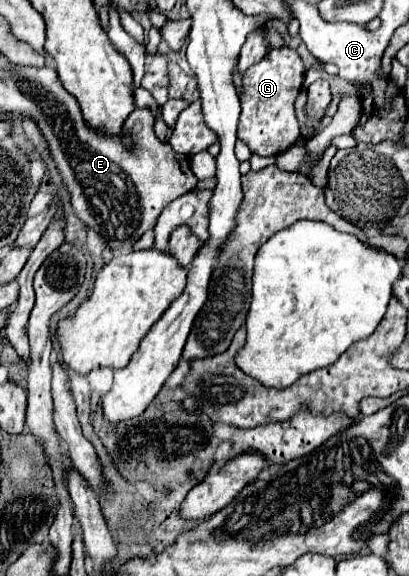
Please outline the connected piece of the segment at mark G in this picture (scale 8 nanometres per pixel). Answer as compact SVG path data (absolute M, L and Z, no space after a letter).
M287 46L271 50L261 62L245 70L241 78L243 94L241 98L241 122L237 126L237 138L243 140L253 154L277 156L293 146L297 138L297 118L295 118L295 98L303 84L305 66L299 54Z

